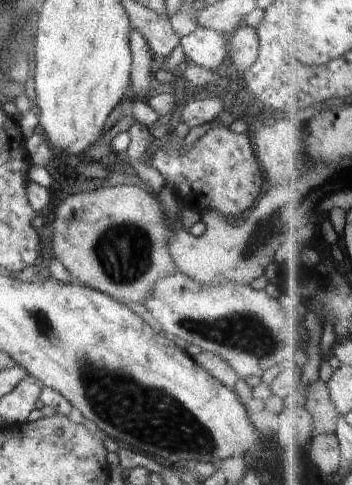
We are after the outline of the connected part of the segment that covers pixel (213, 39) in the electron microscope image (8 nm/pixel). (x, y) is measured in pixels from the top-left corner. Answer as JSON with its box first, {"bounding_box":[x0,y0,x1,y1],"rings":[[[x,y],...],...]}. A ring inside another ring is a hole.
{"bounding_box":[179,26,228,70],"rings":[[[201,26],[180,38],[179,51],[187,55],[187,61],[193,61],[206,70],[217,69],[228,55],[222,33]]]}

